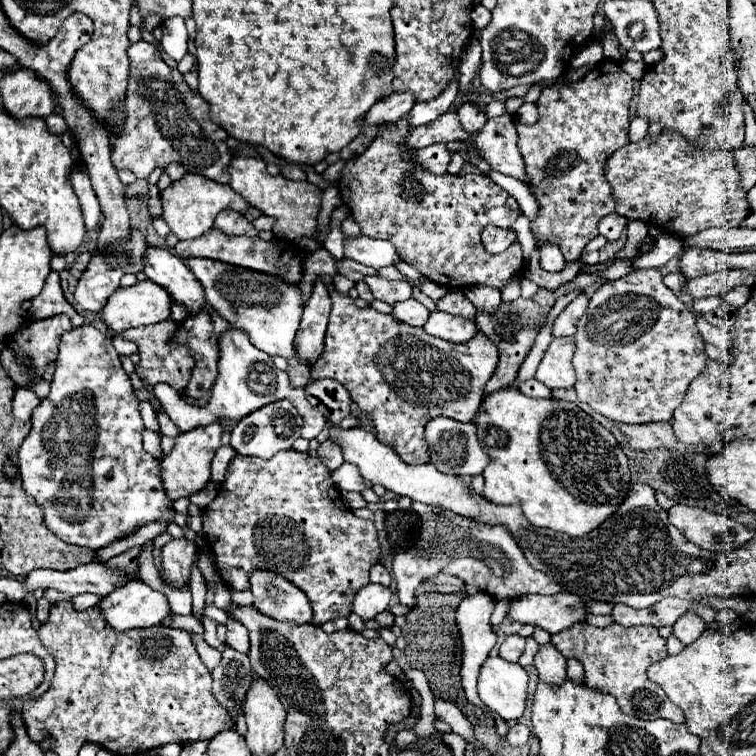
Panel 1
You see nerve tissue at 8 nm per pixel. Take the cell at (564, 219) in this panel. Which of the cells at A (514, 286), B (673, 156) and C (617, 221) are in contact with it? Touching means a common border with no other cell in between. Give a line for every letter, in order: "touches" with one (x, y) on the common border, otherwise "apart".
A: apart
B: touches (606, 179)
C: touches (600, 220)

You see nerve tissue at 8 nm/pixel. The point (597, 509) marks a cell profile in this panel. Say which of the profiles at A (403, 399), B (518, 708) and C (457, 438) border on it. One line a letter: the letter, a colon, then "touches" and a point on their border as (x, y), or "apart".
A: touches (478, 409)
B: apart
C: touches (481, 446)

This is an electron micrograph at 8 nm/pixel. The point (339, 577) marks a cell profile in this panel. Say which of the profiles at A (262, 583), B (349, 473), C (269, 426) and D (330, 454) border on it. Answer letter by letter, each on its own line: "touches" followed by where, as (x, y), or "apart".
A: touches (289, 581)
B: touches (334, 482)
C: touches (263, 458)
D: touches (324, 464)

